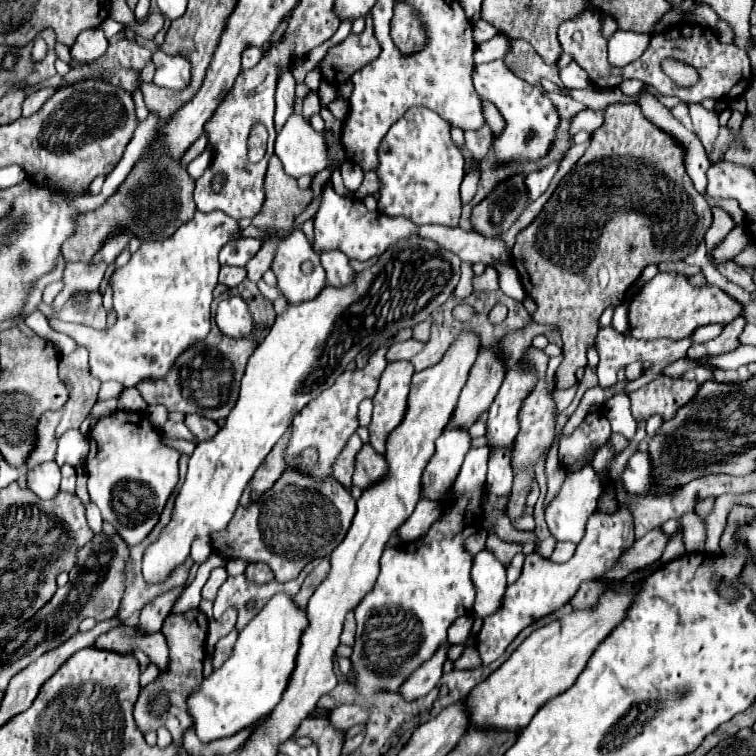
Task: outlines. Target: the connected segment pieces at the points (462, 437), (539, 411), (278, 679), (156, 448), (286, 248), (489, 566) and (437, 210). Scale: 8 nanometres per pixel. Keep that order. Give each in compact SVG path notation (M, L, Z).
M447 428L435 442L435 454L423 472L423 494L439 500L459 474L465 454L471 448L471 436L465 428Z
M527 348L525 352L525 362L527 366L531 366L537 374L537 386L535 390L525 398L523 402L523 408L521 408L521 430L517 434L517 440L515 440L515 446L513 446L513 466L519 466L519 468L527 468L527 466L535 466L539 456L543 454L543 450L547 450L553 442L553 430L555 430L555 402L553 402L553 396L551 392L547 392L547 382L545 382L545 370L547 370L547 362L549 358L543 354L543 350L537 350L537 348Z
M275 594L259 610L259 614L239 632L233 652L225 660L221 670L213 672L209 678L205 678L203 684L199 686L199 690L193 692L187 700L189 714L193 716L193 726L195 726L195 732L201 742L211 742L211 740L217 740L223 736L233 736L235 732L251 726L261 716L271 714L271 710L281 702L281 696L289 684L291 672L295 670L295 660L297 660L299 646L301 646L301 634L307 628L307 624L309 622L307 622L305 608L297 606L295 600L287 594Z
M117 410L101 416L89 434L89 494L91 502L101 510L103 520L109 524L129 524L129 544L139 544L159 522L167 498L179 480L179 452L165 446L161 434L149 424L145 414L129 414Z
M295 228L289 238L279 242L275 256L273 256L271 270L277 278L277 288L283 292L283 296L291 304L299 304L299 302L315 298L319 294L319 290L323 290L323 286L325 286L325 270L321 268L319 254L313 250L313 246L309 244L309 240L301 232L301 228Z
M487 548L481 550L473 558L471 578L475 582L475 608L473 616L485 618L499 610L507 582L505 582L505 566L495 558Z
M413 106L399 118L379 144L379 212L403 216L417 226L457 226L461 216L459 186L465 176L463 156L449 134L449 122L425 106Z

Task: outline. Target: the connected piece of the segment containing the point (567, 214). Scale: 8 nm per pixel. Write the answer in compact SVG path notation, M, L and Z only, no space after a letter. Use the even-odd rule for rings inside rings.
M635 102L609 104L603 126L593 132L587 154L559 182L539 216L517 234L511 252L523 288L537 304L531 318L537 324L555 326L563 338L563 362L555 372L555 388L575 386L577 368L587 364L587 346L595 346L597 322L603 310L617 306L619 294L623 300L625 290L641 276L645 266L679 262L693 254L703 242L711 220L713 214L705 196L693 188L685 172L683 148L645 120Z

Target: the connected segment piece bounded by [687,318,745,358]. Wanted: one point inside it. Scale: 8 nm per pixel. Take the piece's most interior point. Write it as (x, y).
(726, 341)

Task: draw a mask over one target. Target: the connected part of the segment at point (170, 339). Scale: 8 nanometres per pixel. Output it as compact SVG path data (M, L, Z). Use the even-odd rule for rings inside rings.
M219 210L195 212L193 220L179 226L173 236L159 242L143 242L127 266L115 270L111 286L117 322L109 330L103 330L107 325L107 312L98 291L90 292L86 312L77 309L71 296L60 311L60 319L64 322L55 320L55 330L71 336L89 350L89 372L99 382L117 380L129 388L145 378L165 376L187 346L209 334L211 292L217 286L219 274L217 254L237 232L237 220Z

